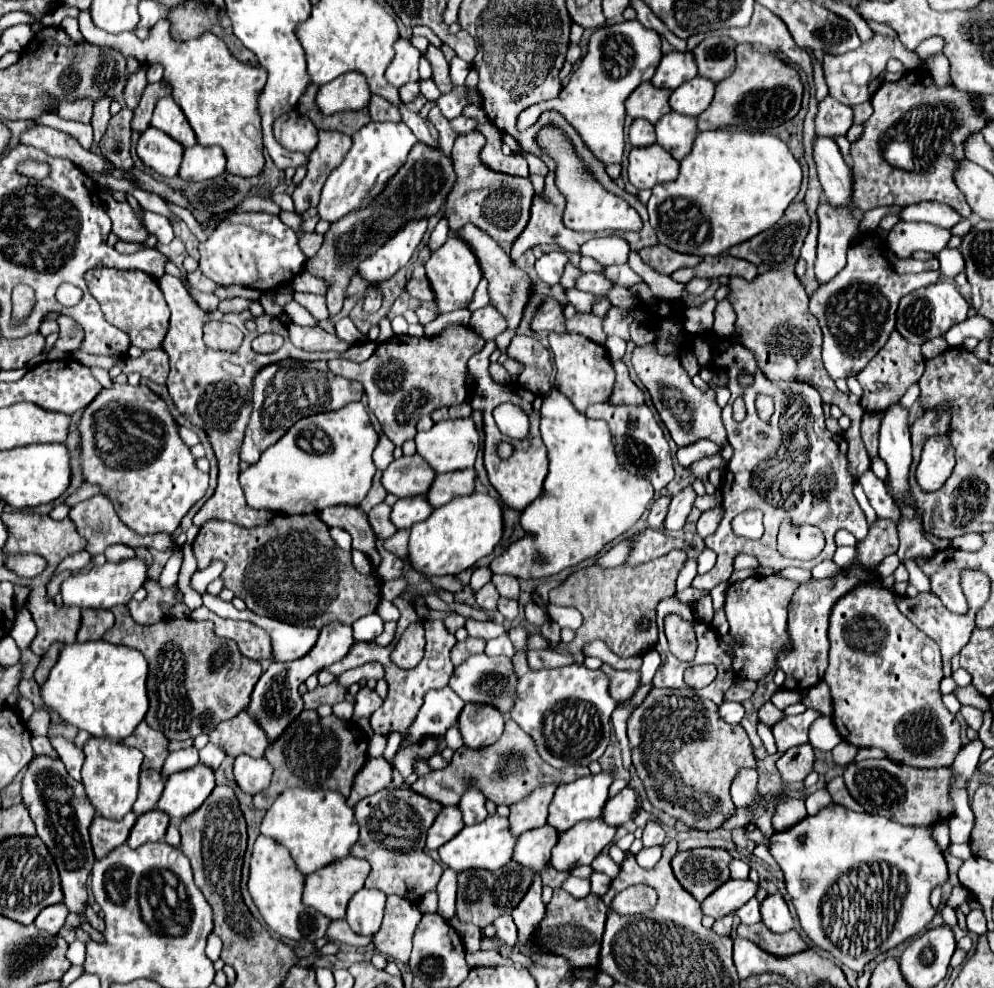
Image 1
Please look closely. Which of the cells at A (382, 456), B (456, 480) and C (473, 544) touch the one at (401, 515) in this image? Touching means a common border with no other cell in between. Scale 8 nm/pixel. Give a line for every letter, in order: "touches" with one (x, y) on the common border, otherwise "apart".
A: apart
B: touches (429, 502)
C: touches (423, 520)

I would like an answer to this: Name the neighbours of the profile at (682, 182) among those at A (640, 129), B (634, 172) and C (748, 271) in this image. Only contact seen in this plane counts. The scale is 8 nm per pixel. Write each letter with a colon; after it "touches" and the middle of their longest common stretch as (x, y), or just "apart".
A: apart
B: touches (669, 181)
C: touches (713, 255)

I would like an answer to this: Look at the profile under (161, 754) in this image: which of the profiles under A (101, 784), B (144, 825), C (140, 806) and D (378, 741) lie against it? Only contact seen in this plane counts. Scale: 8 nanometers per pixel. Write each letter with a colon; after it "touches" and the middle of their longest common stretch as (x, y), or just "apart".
A: touches (137, 749)
B: apart
C: touches (152, 769)
D: apart

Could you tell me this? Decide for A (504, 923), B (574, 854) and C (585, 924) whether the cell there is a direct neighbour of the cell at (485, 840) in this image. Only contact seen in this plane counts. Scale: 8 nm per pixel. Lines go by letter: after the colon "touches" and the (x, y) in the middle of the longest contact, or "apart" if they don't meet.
A: apart
B: apart
C: apart

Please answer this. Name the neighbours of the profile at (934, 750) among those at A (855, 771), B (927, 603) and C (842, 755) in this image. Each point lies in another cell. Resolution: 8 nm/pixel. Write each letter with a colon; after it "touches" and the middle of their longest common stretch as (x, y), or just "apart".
A: touches (918, 767)
B: touches (921, 631)
C: touches (850, 743)

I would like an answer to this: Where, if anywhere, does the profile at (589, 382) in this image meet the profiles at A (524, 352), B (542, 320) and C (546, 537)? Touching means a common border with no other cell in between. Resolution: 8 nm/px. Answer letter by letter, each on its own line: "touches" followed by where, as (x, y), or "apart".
A: touches (547, 347)
B: touches (557, 331)
C: touches (568, 399)

